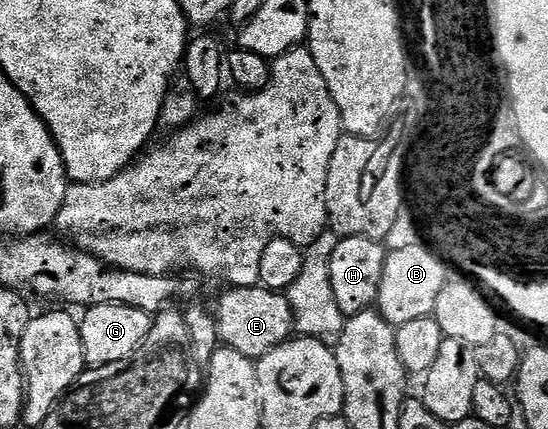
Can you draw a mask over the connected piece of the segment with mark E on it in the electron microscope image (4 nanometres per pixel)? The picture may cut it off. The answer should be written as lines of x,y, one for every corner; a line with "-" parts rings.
229,287
226,290
226,293
217,301
215,318
220,340
228,348
248,357
260,359
271,352
275,346
290,340
295,326
291,303
284,292
260,287
248,289

